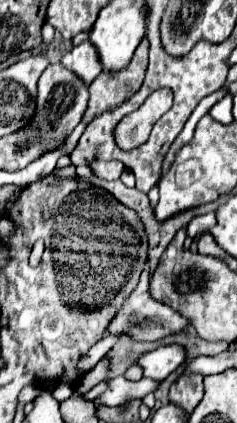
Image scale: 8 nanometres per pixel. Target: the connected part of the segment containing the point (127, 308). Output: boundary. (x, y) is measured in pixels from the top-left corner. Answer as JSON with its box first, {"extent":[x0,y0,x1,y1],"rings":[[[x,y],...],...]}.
{"extent":[107,262,187,340],"rings":[[[149,262],[143,269],[143,276],[135,288],[135,292],[127,298],[127,304],[123,304],[123,308],[117,312],[115,320],[111,322],[111,328],[107,330],[107,334],[117,334],[117,332],[123,332],[123,334],[131,334],[135,336],[137,340],[159,340],[167,334],[173,334],[173,332],[179,332],[187,326],[187,320],[183,316],[179,316],[179,312],[175,312],[173,308],[167,308],[167,304],[163,302],[157,302],[151,292],[149,292]]]}

